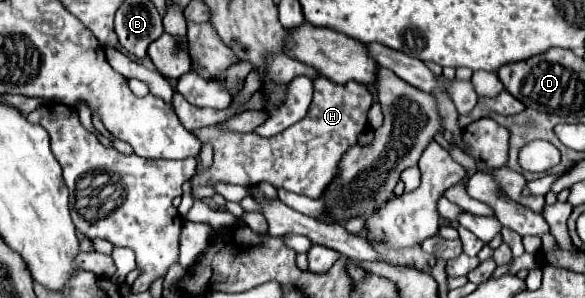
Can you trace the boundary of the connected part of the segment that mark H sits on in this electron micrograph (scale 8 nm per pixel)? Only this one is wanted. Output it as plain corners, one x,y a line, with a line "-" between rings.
321,77
321,79
315,79
313,85
315,85
315,95
313,95
313,103
307,117
287,127
283,133
277,133
275,137
265,139
265,137
259,137
257,133
245,133
245,135
221,133
217,125
195,131
199,141
213,145
215,157
213,157
213,165
205,173
195,175
191,185
207,185
215,181
233,183
233,185
259,185
261,181
269,181
273,187
283,187
297,195
305,195
311,199
321,197
321,193
325,191
325,187
331,183
333,175
337,173
337,165
343,153
351,145
355,145
357,137
367,129
367,109
373,105
373,95
369,93
369,89
365,89
365,85
353,83
353,81
339,85
339,83
329,81
327,77

